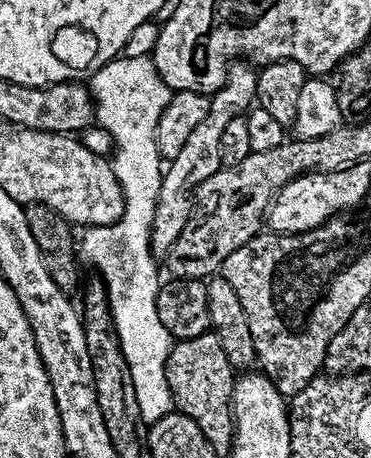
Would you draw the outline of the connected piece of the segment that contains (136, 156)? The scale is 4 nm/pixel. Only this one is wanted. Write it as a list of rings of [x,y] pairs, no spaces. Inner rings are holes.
[[[126,57],[115,59],[104,67],[100,67],[92,75],[92,97],[96,102],[96,121],[108,131],[114,140],[112,164],[114,174],[124,195],[124,211],[118,221],[111,225],[91,225],[80,237],[80,253],[98,268],[97,276],[106,286],[106,294],[110,300],[110,314],[114,320],[114,330],[118,332],[118,342],[124,351],[124,359],[130,368],[132,383],[136,387],[136,403],[140,403],[140,415],[147,423],[158,421],[172,412],[172,398],[168,379],[166,378],[166,360],[170,354],[172,338],[170,332],[160,323],[160,315],[156,315],[156,299],[160,288],[156,258],[150,251],[150,232],[152,219],[156,211],[156,199],[160,195],[160,183],[164,172],[164,161],[158,152],[156,143],[156,127],[160,123],[160,115],[164,107],[168,107],[172,91],[160,79],[153,60],[150,57]]]

